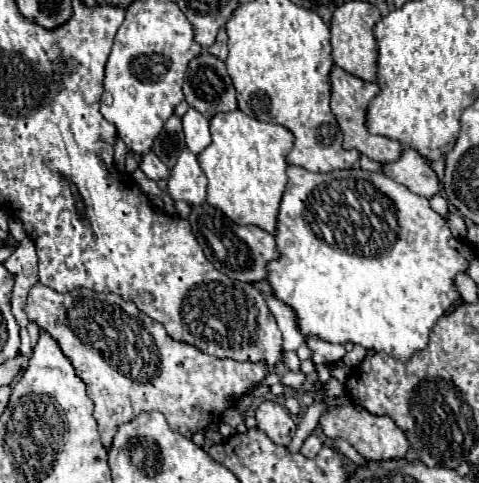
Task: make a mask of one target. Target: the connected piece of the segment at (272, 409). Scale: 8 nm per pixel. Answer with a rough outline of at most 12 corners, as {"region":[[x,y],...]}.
{"region":[[277,402],[257,408],[257,428],[279,446],[297,430],[291,414]]}

